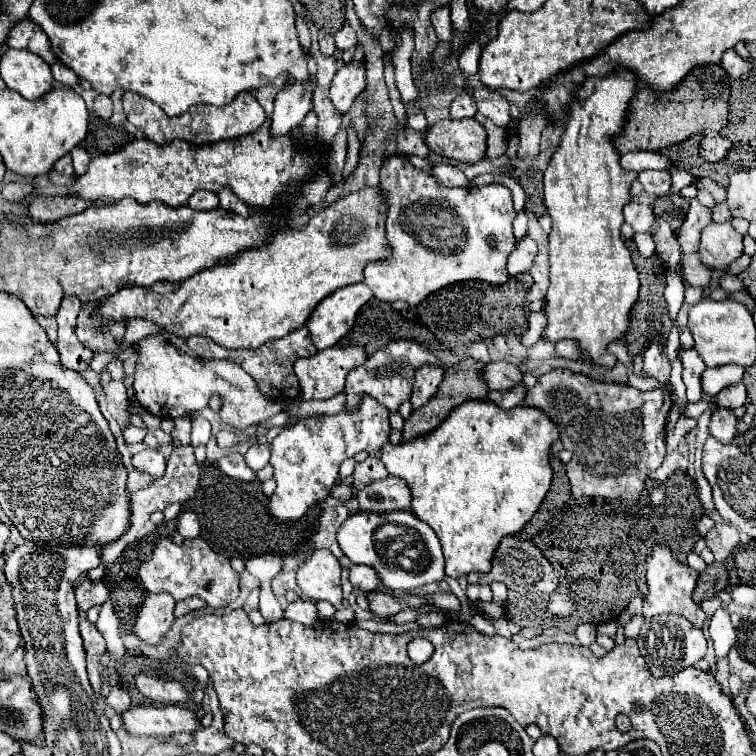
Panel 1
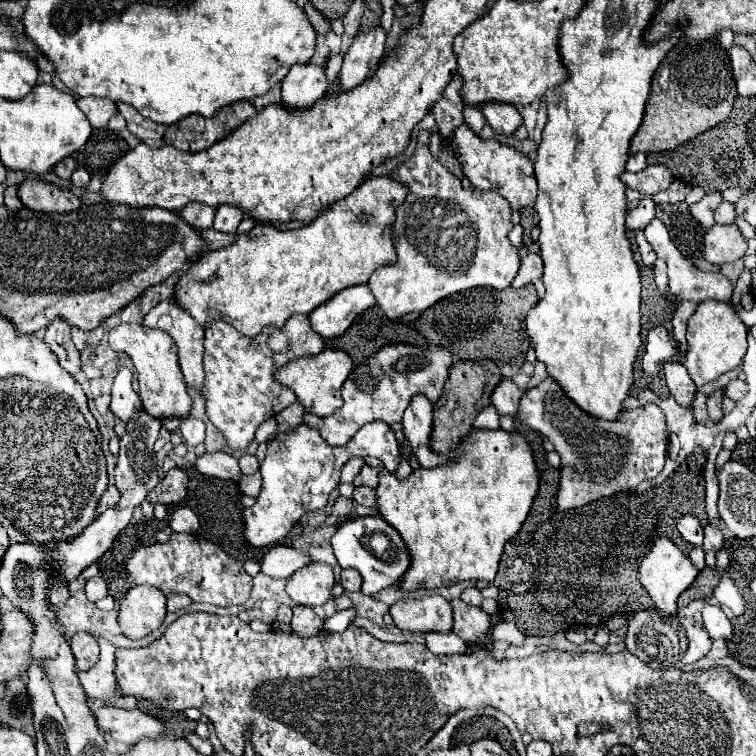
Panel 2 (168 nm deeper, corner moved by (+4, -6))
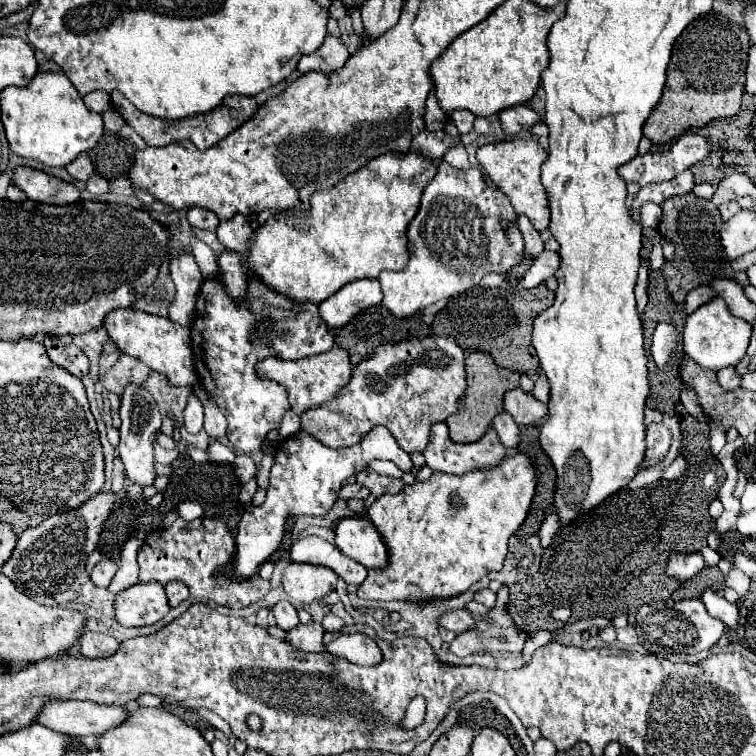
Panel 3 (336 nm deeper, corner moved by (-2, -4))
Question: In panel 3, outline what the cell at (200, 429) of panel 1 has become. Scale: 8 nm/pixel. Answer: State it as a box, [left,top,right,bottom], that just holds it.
[183,396,203,434]

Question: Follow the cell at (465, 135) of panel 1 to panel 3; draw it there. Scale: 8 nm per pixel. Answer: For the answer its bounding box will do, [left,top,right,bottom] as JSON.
[479,138,549,232]

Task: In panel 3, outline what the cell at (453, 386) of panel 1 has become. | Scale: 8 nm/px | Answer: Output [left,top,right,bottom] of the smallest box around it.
[447,352,519,442]

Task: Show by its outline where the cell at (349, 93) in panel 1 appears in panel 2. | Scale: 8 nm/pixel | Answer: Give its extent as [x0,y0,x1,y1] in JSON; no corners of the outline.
[339,24,387,90]

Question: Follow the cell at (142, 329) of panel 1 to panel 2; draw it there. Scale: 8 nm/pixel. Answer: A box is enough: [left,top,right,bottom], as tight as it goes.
[143,296,205,396]

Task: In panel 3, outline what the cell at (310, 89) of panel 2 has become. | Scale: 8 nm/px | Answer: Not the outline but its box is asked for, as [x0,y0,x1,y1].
[297,36,349,74]

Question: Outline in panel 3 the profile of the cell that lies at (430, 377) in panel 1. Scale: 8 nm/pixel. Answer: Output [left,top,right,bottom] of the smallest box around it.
[423,422,505,474]

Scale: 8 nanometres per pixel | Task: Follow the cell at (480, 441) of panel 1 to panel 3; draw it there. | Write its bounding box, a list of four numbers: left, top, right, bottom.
[357,452,537,602]

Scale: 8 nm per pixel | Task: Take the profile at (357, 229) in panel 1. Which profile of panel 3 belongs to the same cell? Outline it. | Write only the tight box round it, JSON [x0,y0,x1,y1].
[217,154,435,328]

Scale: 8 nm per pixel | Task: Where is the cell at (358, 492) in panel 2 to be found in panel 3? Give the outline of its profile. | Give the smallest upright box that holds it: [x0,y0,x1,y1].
[341,484,371,500]

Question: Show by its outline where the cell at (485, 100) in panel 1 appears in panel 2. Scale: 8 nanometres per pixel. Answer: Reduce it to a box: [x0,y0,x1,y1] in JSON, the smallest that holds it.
[481,102,523,136]

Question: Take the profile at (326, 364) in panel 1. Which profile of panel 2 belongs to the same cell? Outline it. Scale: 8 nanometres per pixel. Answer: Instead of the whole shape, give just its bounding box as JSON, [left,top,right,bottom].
[275,348,353,416]

